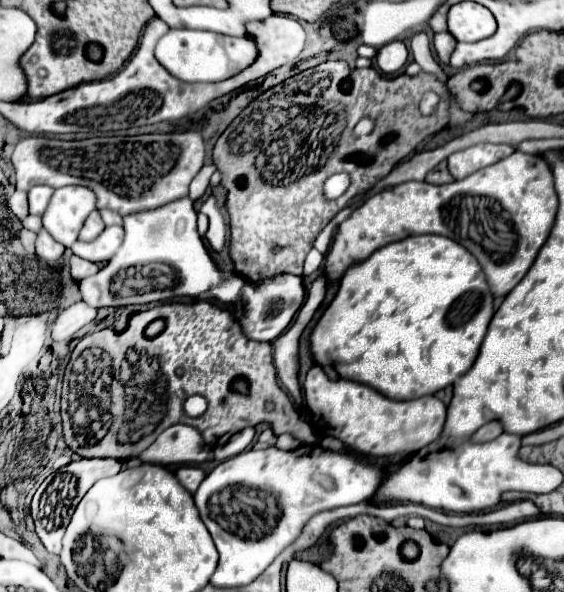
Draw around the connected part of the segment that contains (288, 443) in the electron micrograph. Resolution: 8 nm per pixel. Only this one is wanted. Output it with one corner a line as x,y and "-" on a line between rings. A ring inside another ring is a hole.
280,434
280,436
276,438
276,448
280,448
280,450
296,450
300,444
302,444
302,442
296,440
296,438
290,436
290,434

